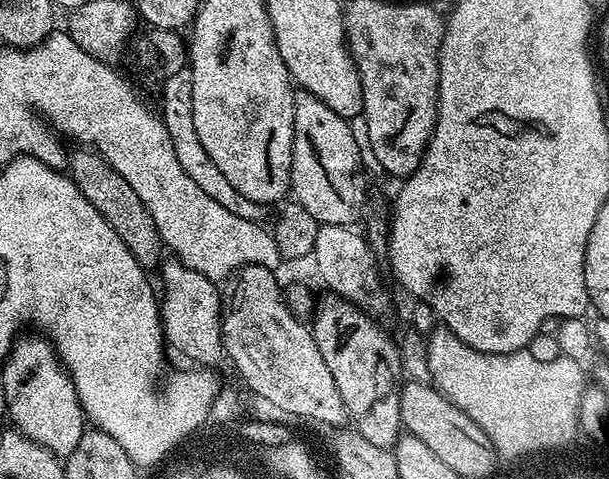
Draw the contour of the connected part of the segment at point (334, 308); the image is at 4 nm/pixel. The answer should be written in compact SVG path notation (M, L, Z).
M326 294L318 297L309 327L315 336L317 350L333 374L333 382L341 392L348 410L350 427L373 442L373 446L394 449L404 431L401 422L401 377L404 375L400 345L368 314L340 296Z

